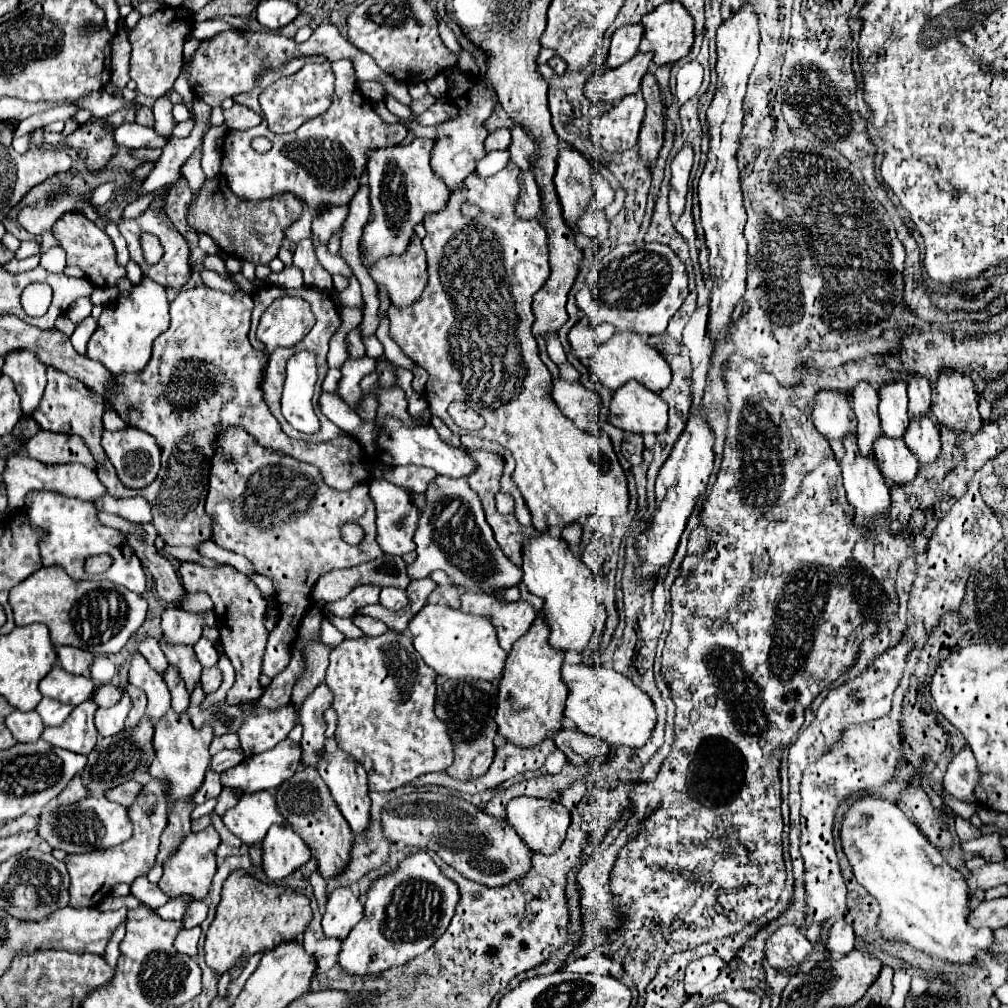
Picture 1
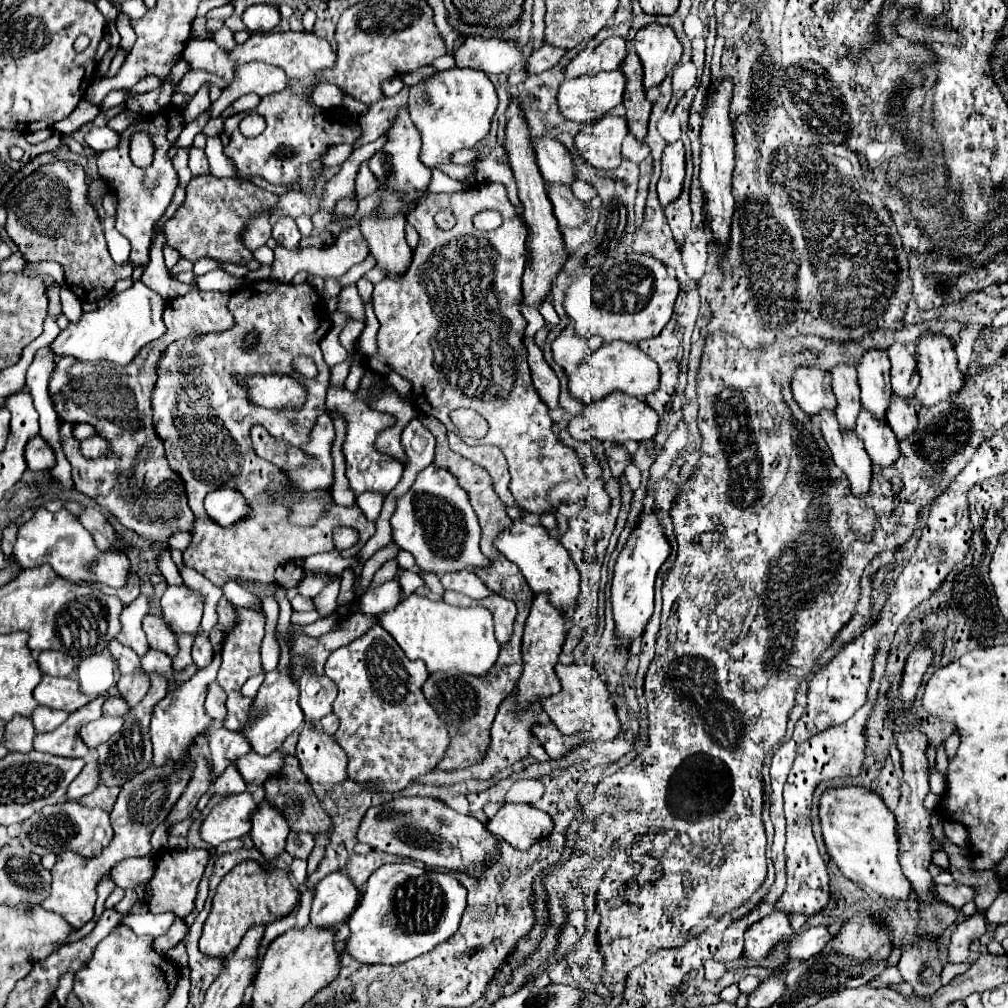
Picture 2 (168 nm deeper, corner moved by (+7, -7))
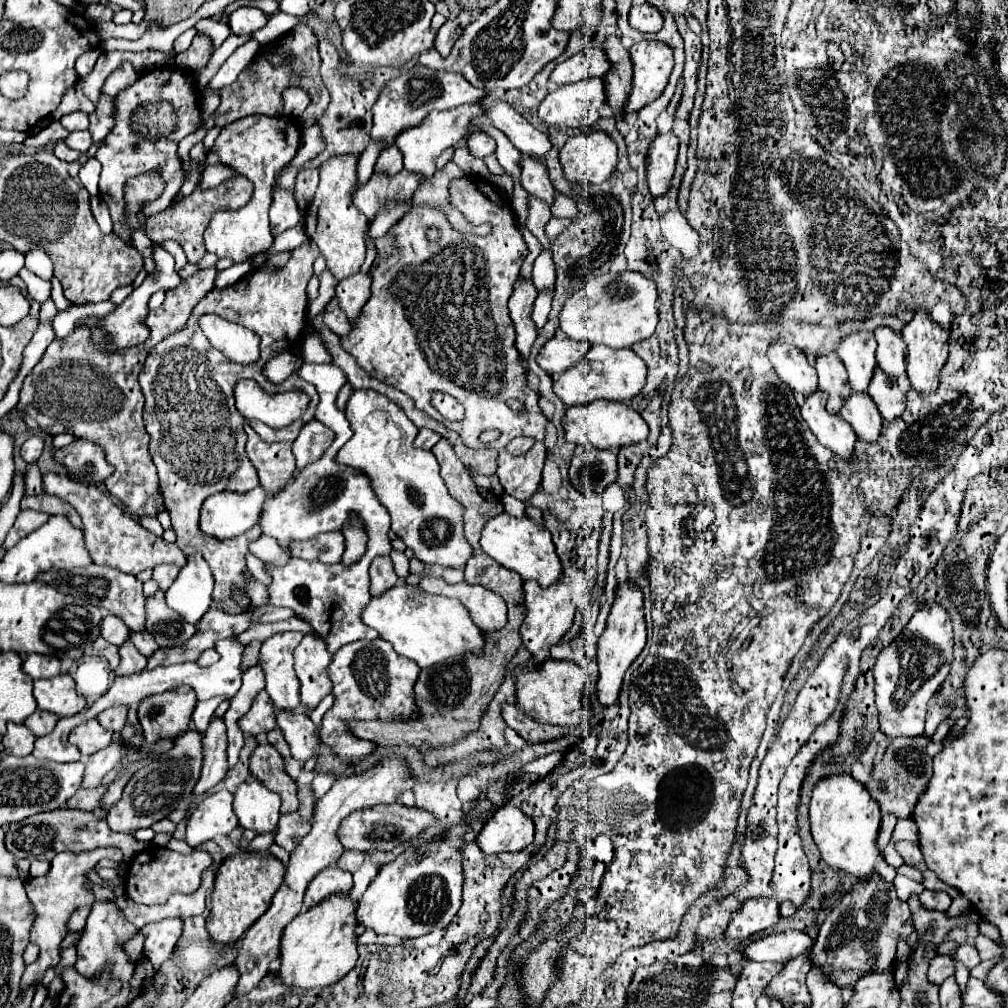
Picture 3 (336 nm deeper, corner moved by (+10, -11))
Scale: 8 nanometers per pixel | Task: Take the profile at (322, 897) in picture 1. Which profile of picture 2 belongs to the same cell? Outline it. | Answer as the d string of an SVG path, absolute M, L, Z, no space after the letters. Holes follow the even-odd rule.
M294 859L292 865L290 865L290 871L292 871L292 877L296 883L304 883L306 881L306 861L302 859Z

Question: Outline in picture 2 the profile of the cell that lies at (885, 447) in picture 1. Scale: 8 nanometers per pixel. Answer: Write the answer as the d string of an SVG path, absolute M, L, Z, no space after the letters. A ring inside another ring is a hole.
M862 409L858 423L856 423L856 435L862 439L866 453L870 455L870 461L878 465L880 469L890 467L900 457L900 447L896 441L896 435L886 425L880 425L866 409Z

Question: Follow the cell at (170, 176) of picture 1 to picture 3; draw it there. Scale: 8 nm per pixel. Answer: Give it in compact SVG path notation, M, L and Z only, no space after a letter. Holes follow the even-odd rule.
M123 63L119 69L115 69L115 71L107 77L107 81L105 81L103 87L101 87L101 93L103 93L103 95L109 95L109 97L115 97L121 89L129 87L137 77L139 77L139 75L137 75L137 71L133 69L133 65L131 65L131 63Z

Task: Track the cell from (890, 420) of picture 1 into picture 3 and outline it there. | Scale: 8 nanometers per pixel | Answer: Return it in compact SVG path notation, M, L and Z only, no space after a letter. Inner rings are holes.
M857 331L849 333L847 337L841 339L837 347L837 355L843 361L847 373L849 373L849 383L853 391L867 391L869 387L869 377L873 375L875 369L875 337L871 331Z

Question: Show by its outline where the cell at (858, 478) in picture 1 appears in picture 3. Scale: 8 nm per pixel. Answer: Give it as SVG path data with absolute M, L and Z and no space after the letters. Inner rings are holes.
M821 389L813 391L805 397L805 403L801 405L801 417L805 419L805 423L821 445L825 445L839 457L851 457L857 435L845 419L835 413L829 413L825 409L825 403L827 393Z

